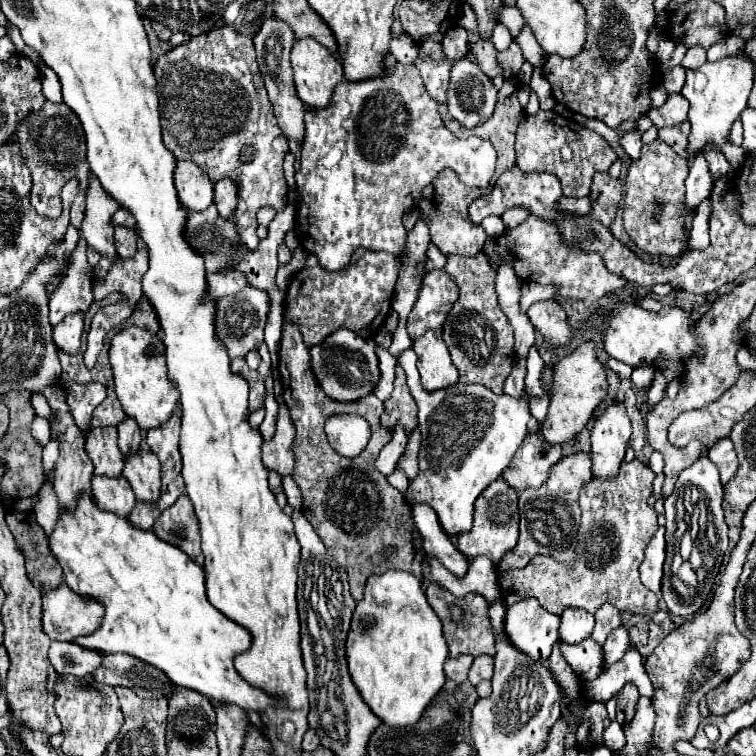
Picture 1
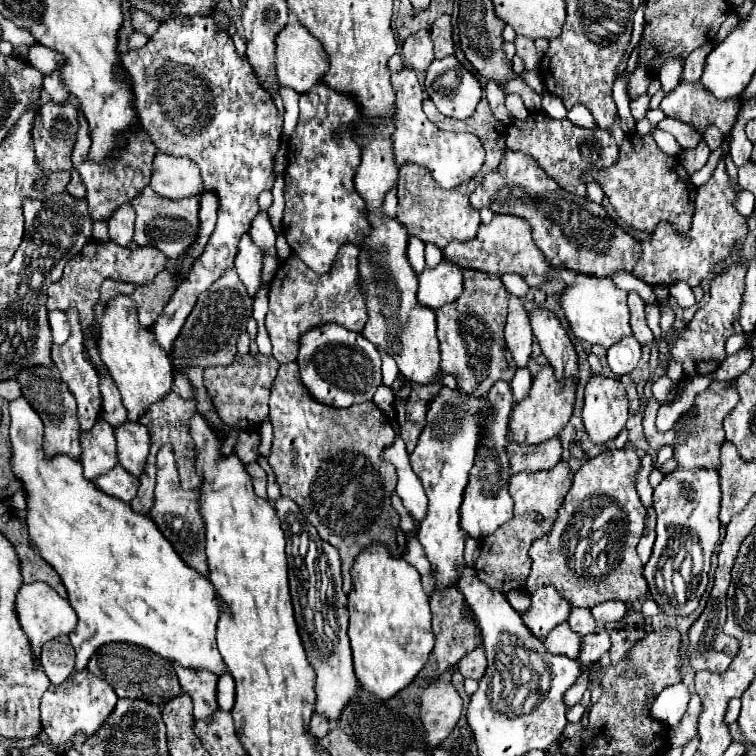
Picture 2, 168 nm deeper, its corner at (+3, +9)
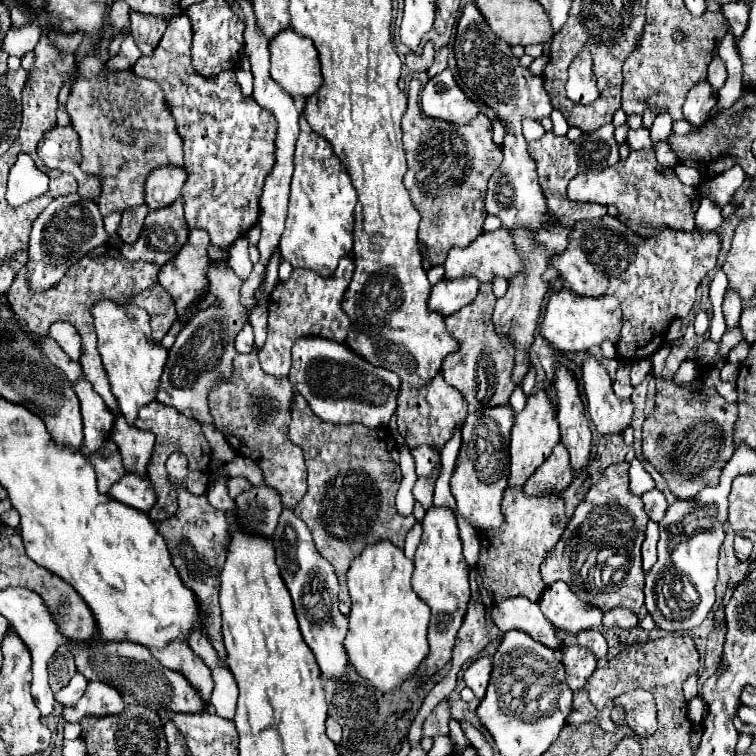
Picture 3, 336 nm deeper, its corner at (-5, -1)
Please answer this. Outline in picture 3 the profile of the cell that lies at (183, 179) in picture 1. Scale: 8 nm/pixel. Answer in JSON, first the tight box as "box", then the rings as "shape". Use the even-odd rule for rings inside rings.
{"box":[144,166,186,210],"shape":[[[160,166],[148,174],[144,182],[144,202],[150,210],[170,206],[182,196],[182,186],[186,184],[186,170],[178,166]]]}

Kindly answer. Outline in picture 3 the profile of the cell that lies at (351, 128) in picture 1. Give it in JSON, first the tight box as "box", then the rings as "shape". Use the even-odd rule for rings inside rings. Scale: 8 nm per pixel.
{"box":[280,118,356,276],"shape":[[[300,118],[300,136],[294,154],[294,176],[292,192],[286,216],[286,228],[280,240],[282,260],[290,262],[292,268],[308,268],[320,276],[330,276],[336,270],[338,260],[348,256],[352,250],[354,230],[354,206],[356,190],[342,168],[338,174],[338,158],[332,154],[330,144],[324,138],[316,138],[308,122]]]}

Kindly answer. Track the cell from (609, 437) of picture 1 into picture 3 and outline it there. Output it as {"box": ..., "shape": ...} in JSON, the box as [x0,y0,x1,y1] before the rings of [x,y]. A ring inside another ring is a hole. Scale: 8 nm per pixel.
{"box":[582,354,632,434],"shape":[[[586,354],[582,360],[582,386],[588,400],[588,414],[600,434],[618,434],[632,422],[632,402],[618,398],[606,368]]]}

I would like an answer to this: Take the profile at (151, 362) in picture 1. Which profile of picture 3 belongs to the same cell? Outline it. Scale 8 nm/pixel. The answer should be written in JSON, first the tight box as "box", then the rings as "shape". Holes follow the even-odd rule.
{"box":[92,300,168,424],"shape":[[[98,300],[92,306],[92,318],[98,334],[98,352],[108,374],[110,390],[118,400],[122,416],[128,424],[132,424],[138,410],[156,400],[156,390],[168,358],[168,350],[164,346],[158,346],[158,342],[152,342],[148,312],[140,306],[128,304],[126,308],[122,308],[112,300]]]}

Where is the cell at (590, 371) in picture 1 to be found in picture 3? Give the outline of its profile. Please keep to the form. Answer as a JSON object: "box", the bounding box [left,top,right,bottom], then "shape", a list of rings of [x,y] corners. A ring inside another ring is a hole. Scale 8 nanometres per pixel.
{"box":[508,390,560,488],"shape":[[[544,390],[534,392],[526,408],[514,416],[512,436],[510,436],[510,476],[508,476],[508,488],[522,488],[524,482],[534,474],[534,470],[550,456],[552,448],[560,442],[560,428],[556,420],[556,412],[550,404],[550,398]]]}

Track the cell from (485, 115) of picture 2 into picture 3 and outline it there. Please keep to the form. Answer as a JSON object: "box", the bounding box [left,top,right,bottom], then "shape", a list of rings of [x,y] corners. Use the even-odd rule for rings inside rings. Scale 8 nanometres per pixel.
{"box":[402,92,502,264],"shape":[[[412,92],[408,94],[402,132],[408,162],[404,186],[422,216],[418,240],[428,246],[426,256],[430,264],[442,264],[452,246],[468,246],[482,234],[486,182],[500,166],[502,150],[492,142],[492,122],[484,114],[478,114],[476,120],[464,126],[428,118],[420,112]]]}

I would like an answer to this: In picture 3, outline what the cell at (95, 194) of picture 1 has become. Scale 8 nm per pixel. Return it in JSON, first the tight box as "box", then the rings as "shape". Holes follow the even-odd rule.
{"box":[66,54,182,216],"shape":[[[88,54],[78,60],[76,82],[72,84],[66,100],[66,110],[72,128],[80,136],[82,144],[82,170],[102,180],[102,194],[98,208],[102,216],[112,212],[124,212],[130,204],[144,204],[144,180],[156,166],[182,166],[182,138],[176,130],[176,122],[164,102],[160,86],[152,80],[138,78],[132,70],[108,70],[96,54]]]}

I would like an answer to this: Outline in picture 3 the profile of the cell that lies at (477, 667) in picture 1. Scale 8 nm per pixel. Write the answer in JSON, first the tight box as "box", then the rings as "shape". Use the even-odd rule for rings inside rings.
{"box":[464,656,492,700],"shape":[[[482,656],[482,658],[474,660],[474,662],[468,666],[468,670],[464,672],[464,682],[466,682],[466,686],[476,694],[478,700],[482,700],[484,694],[486,694],[490,670],[492,670],[492,658]]]}

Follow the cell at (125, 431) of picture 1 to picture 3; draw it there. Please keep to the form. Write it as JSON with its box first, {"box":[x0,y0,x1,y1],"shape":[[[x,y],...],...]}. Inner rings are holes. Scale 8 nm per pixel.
{"box":[6,244,160,416],"shape":[[[104,244],[104,246],[98,246],[96,250],[90,250],[84,258],[80,258],[80,262],[76,262],[68,270],[68,274],[64,274],[64,278],[56,286],[52,286],[52,288],[48,288],[44,292],[28,290],[28,274],[24,274],[24,266],[22,266],[14,276],[14,282],[12,282],[10,290],[6,292],[6,298],[8,298],[8,304],[12,306],[14,314],[22,322],[28,324],[28,330],[34,336],[48,336],[48,328],[56,320],[70,322],[78,330],[78,334],[82,336],[80,364],[82,364],[82,370],[86,374],[86,380],[102,396],[102,400],[112,410],[112,414],[120,416],[118,402],[116,402],[116,398],[114,398],[114,394],[110,390],[108,376],[106,376],[106,372],[102,368],[102,360],[100,360],[100,354],[96,350],[96,332],[94,332],[94,326],[92,326],[90,308],[94,306],[96,300],[102,300],[102,298],[126,296],[126,300],[128,300],[132,296],[132,290],[134,290],[134,294],[140,294],[142,290],[146,290],[148,286],[152,286],[156,282],[158,268],[160,266],[156,266],[152,262],[128,262],[120,254],[120,250],[116,246]]]}

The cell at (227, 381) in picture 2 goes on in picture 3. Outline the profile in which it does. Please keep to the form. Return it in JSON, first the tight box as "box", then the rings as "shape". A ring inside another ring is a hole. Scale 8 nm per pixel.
{"box":[208,350,306,510],"shape":[[[252,350],[250,354],[236,354],[232,366],[232,378],[218,382],[208,394],[214,426],[224,434],[238,456],[250,458],[260,466],[264,484],[274,488],[282,496],[284,508],[292,510],[296,502],[306,494],[304,456],[288,438],[294,386],[288,378],[266,374],[260,368],[256,350]]]}

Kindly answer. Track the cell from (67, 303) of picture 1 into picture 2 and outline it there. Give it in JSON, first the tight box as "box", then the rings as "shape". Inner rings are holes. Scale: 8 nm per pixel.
{"box":[51,308,100,430],"shape":[[[70,308],[66,312],[70,323],[71,334],[68,340],[63,345],[53,345],[51,349],[52,358],[56,362],[56,368],[60,370],[60,378],[62,382],[68,386],[68,390],[74,394],[76,402],[78,402],[78,422],[82,430],[90,430],[94,426],[94,422],[100,418],[100,388],[98,388],[98,372],[88,364],[86,356],[84,356],[83,348],[83,332],[79,322],[78,312],[74,308]]]}

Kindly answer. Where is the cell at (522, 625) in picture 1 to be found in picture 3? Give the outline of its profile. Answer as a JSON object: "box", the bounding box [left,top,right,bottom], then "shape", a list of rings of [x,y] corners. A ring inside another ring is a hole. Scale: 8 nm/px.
{"box":[538,582,604,634],"shape":[[[554,582],[552,586],[548,586],[538,604],[544,616],[556,628],[568,630],[572,634],[580,630],[598,628],[604,616],[598,606],[582,602],[564,582]]]}

